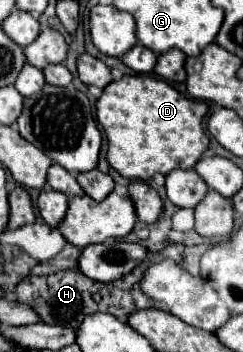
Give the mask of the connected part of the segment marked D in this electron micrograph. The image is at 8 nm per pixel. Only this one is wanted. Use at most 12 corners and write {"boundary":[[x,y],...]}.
{"boundary":[[125,75],[97,101],[109,165],[129,179],[193,169],[209,105]]}

